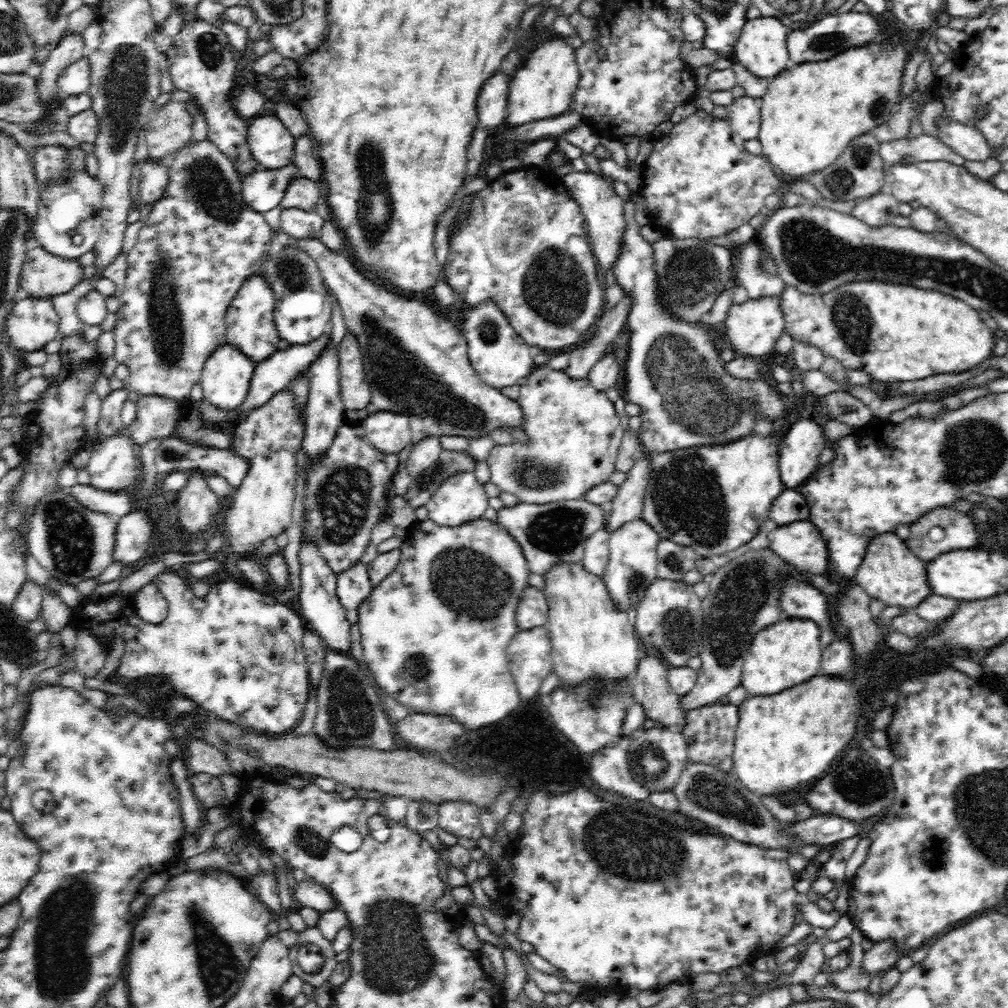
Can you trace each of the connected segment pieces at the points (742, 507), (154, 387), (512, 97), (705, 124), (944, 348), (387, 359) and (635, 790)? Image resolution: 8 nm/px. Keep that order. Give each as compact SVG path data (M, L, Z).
M780 434L774 436L744 437L728 445L699 446L654 453L648 458L648 484L641 519L660 536L677 545L693 550L699 558L712 558L751 541L760 528L771 520L771 508L776 498L787 489L782 482L779 469L778 442Z
M206 138L202 142L188 140L185 146L181 147L168 160L168 184L164 188L164 194L152 202L152 210L149 212L148 218L144 220L144 226L139 231L133 249L127 254L128 265L124 291L120 294L120 308L115 312L117 319L113 329L115 334L113 357L118 363L125 364L129 369L129 376L125 382L126 388L130 391L135 391L138 395L167 396L182 403L188 400L192 387L199 382L208 356L218 346L227 343L227 326L224 320L226 311L230 302L236 297L244 278L248 278L254 271L258 272L259 268L268 260L266 256L270 250L270 244L272 244L272 233L270 233L270 225L264 219L264 214L252 210L242 198L241 186L244 176L210 138Z
M561 36L560 39L549 39L536 49L532 58L520 67L511 77L508 106L504 124L507 128L528 125L540 119L558 116L570 109L569 99L577 88L580 72L577 69L571 47Z
M703 109L675 124L671 132L661 139L654 139L654 150L641 172L644 185L637 194L644 198L650 223L676 239L709 240L726 235L756 216L765 206L764 200L769 194L786 191L790 180L778 174L764 156L747 152L744 142L733 132L726 118L719 119Z
M880 281L847 282L839 287L839 289L836 289L832 293L822 296L812 296L799 292L797 288L785 285L784 291L781 294L784 298L784 318L787 319L787 334L790 338L792 336L793 338L799 338L802 342L819 348L825 357L833 356L837 358L846 369L861 370L862 372L866 372L866 374L870 374L872 379L876 378L876 380L886 383L910 382L926 378L926 376L934 377L937 374L950 374L950 372L952 374L954 372L956 374L974 373L976 369L980 369L978 366L986 365L988 360L994 356L992 349L998 338L994 333L990 332L990 328L982 321L980 315L978 315L978 311L975 308L970 308L970 305L960 300L960 298L955 298L939 291L915 289L914 287L905 285L900 285L900 288L898 288L898 284L886 284L886 282L880 284Z
M296 238L296 249L304 251L318 265L324 284L333 292L338 302L347 334L356 337L362 353L366 377L371 390L371 402L379 411L392 411L408 417L412 443L428 437L465 436L469 438L489 435L493 430L521 428L526 422L524 411L516 399L508 398L500 389L488 386L473 369L466 352L464 335L444 318L440 318L428 305L416 300L406 300L376 286L364 278L352 265L351 259L326 247L317 238Z
M622 737L618 746L598 750L590 762L590 774L604 790L632 800L644 800L650 792L632 777L628 767L628 742L630 737Z

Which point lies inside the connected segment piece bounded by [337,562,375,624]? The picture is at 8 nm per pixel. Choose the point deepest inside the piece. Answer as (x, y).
(354, 586)

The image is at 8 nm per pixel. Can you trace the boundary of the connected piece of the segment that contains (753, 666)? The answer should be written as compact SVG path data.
M782 619L760 630L746 650L743 660L740 680L747 694L752 697L775 695L816 676L820 672L823 651L820 636L821 629L810 619Z

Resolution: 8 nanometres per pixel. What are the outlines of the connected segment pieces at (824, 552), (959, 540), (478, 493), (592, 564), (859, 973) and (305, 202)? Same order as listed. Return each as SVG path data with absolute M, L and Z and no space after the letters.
M809 521L778 526L768 536L771 549L798 571L825 574L830 571L830 553L818 527Z
M940 508L932 510L927 517L920 518L920 522L910 526L910 536L906 543L917 558L928 564L955 550L974 548L978 544L978 538L980 534L976 530L976 524L968 516L964 516L964 513L957 512L954 508Z
M459 472L444 481L425 505L429 520L456 528L484 518L488 494L473 472Z
M598 530L586 540L581 566L593 576L602 578L609 560L609 532Z
M854 928L854 932L849 937L852 940L847 950L849 965L844 970L836 972L836 974L828 974L828 982L833 982L838 989L845 992L867 991L871 984L872 976L863 974L863 969L860 967L862 958L864 958L861 942L865 936L858 928Z
M297 173L284 190L284 198L280 202L281 210L297 206L302 210L312 211L313 207L320 202L320 198L322 198L322 194L317 181Z

